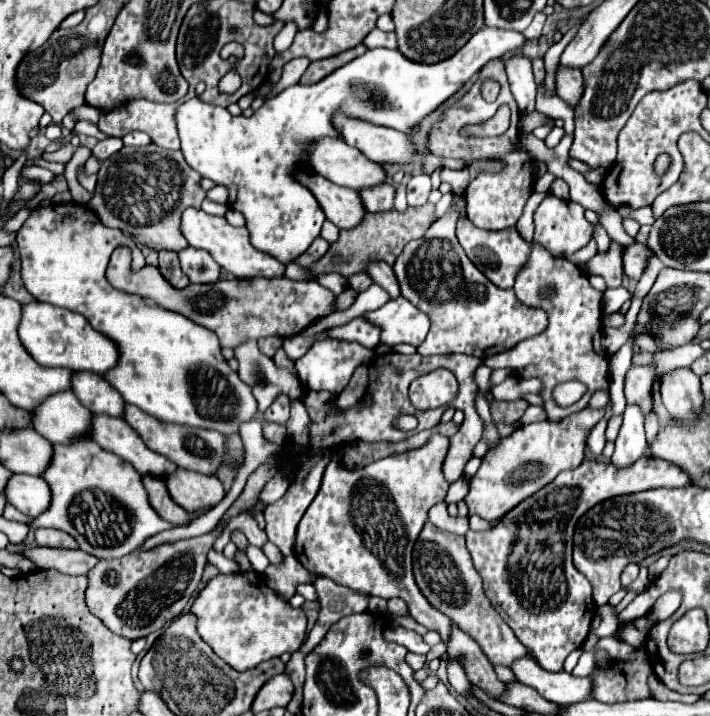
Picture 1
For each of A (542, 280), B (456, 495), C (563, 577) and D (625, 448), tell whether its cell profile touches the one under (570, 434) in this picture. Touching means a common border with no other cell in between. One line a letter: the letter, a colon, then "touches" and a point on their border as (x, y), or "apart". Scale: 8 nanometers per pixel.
A: touches (567, 416)
B: touches (467, 490)
C: touches (537, 490)
D: apart

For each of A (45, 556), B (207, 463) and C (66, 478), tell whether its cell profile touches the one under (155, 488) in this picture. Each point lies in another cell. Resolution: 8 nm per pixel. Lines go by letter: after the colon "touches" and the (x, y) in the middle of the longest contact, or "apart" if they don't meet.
A: apart
B: apart
C: touches (157, 512)

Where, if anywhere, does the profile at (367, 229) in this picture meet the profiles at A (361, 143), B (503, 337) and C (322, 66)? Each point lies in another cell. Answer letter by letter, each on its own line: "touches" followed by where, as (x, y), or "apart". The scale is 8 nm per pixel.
A: apart
B: touches (412, 240)
C: apart

